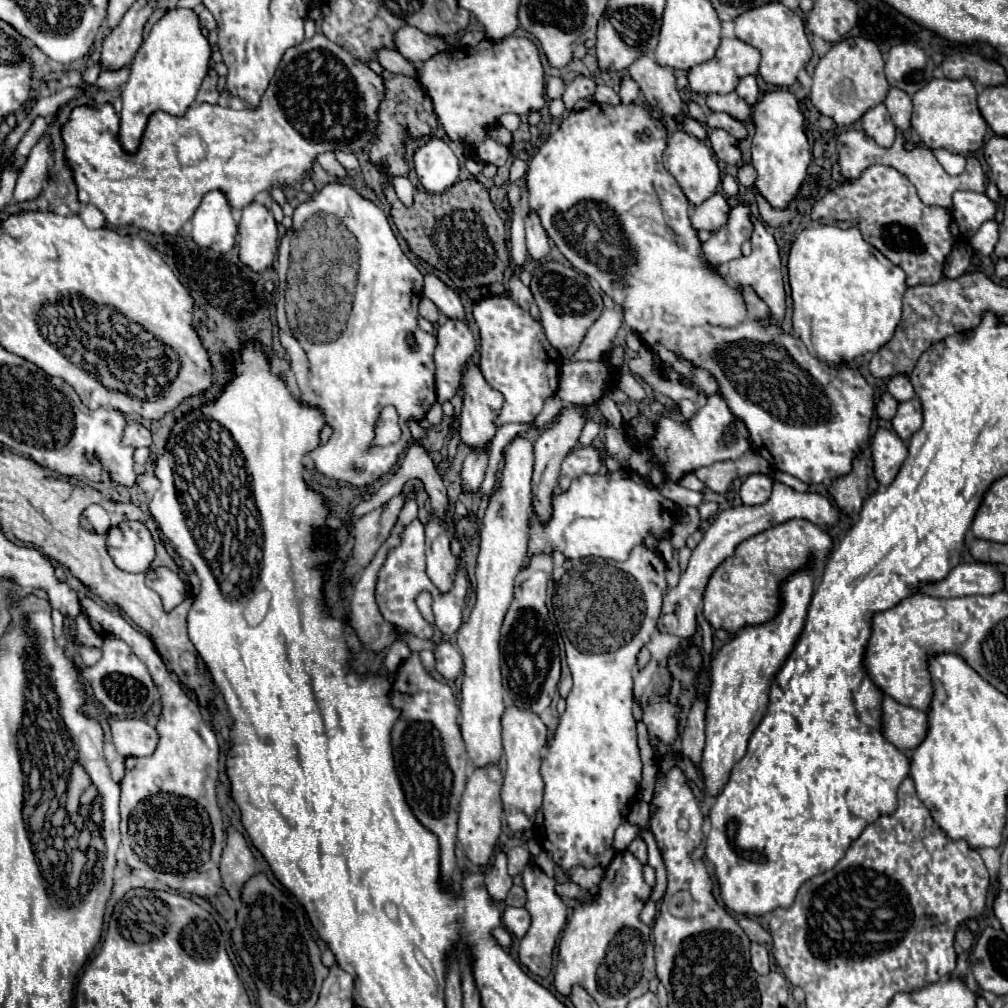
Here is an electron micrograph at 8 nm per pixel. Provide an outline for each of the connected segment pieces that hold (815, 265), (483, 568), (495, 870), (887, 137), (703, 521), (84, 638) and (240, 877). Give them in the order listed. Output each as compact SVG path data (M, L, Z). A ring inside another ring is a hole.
M818 226L818 228L804 228L798 238L794 240L792 248L790 248L790 258L788 258L788 276L790 276L790 288L792 288L792 300L794 300L794 314L792 314L792 326L794 326L794 336L800 338L806 346L808 346L808 352L814 356L814 358L820 358L820 360L826 360L826 362L834 362L834 364L848 364L852 362L854 358L858 356L864 356L866 352L876 352L880 350L880 346L884 346L898 322L900 322L900 312L902 312L902 296L906 292L906 274L904 270L900 270L900 266L892 266L892 262L888 262L884 256L882 260L874 256L874 248L872 248L872 254L870 254L870 244L864 242L860 230L856 228L838 228L838 226Z
M518 436L514 438L506 452L504 452L506 466L502 470L502 482L496 494L490 498L490 504L486 508L486 516L482 520L480 528L480 550L476 558L476 604L472 608L470 618L460 626L456 634L456 646L462 652L464 658L464 678L462 678L462 738L466 744L466 750L470 758L474 760L474 766L486 766L490 762L498 762L502 758L502 726L500 718L504 714L504 700L502 700L502 678L500 678L500 628L504 614L514 598L514 578L522 570L524 560L526 560L526 544L528 544L528 524L530 524L530 514L532 514L532 490L530 490L530 480L532 480L532 464L534 464L534 452L530 440Z
M502 848L496 852L494 856L494 864L490 868L490 872L484 874L484 884L486 884L486 890L488 894L494 898L494 900L504 900L510 886L512 886L512 878L506 870L506 854L502 852Z
M878 104L874 108L870 108L864 116L862 116L862 126L864 132L878 144L884 148L890 148L894 138L896 138L896 126L888 116L888 110L884 104Z
M704 502L704 504L700 504L700 506L698 506L698 510L700 510L700 530L704 530L704 528L708 526L708 520L710 520L710 518L716 514L718 504Z
M80 614L80 616L82 616L82 618L80 618L78 624L76 624L76 628L78 628L76 642L78 642L78 644L86 644L86 646L96 646L96 648L100 648L100 646L102 646L102 638L90 628L86 616L84 616L84 614Z
M228 826L226 834L228 834L228 840L222 852L222 860L220 860L220 874L222 874L222 882L230 898L238 900L244 882L256 872L254 868L256 862L254 862L254 854L246 838L236 828Z

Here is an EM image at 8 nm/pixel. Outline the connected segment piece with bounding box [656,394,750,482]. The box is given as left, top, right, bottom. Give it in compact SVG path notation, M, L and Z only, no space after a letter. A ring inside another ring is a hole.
M720 394L708 396L706 406L696 412L690 426L676 424L668 418L658 418L656 426L660 426L660 434L656 434L656 456L660 458L658 466L672 482L678 482L684 474L694 472L700 466L710 466L720 460L736 460L750 450L750 432L746 424L730 412Z

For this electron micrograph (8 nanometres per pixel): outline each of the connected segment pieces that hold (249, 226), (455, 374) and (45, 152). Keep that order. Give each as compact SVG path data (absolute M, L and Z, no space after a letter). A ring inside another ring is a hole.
M260 202L246 206L238 222L238 234L240 262L254 272L266 270L278 252L278 228L270 210Z
M448 320L438 328L438 346L434 353L437 402L443 404L460 390L462 372L474 354L476 340L468 326Z
M44 134L40 142L30 150L30 156L18 176L14 202L28 202L38 198L38 194L42 192L42 180L48 172L50 158L52 158L52 140L48 134Z

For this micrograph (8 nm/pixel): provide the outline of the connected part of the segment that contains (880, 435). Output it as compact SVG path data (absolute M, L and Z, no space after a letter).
M880 428L874 434L870 448L872 448L874 476L882 486L888 486L896 478L904 458L908 456L908 448L892 430L884 428Z

